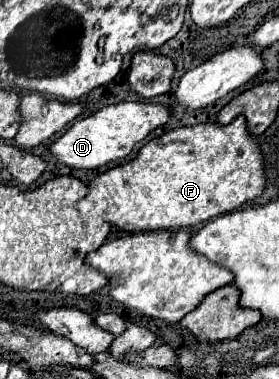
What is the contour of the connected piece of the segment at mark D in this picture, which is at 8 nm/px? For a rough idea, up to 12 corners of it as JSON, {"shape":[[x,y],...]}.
{"shape":[[160,103],[106,105],[50,153],[72,169],[130,157],[166,125]]}

